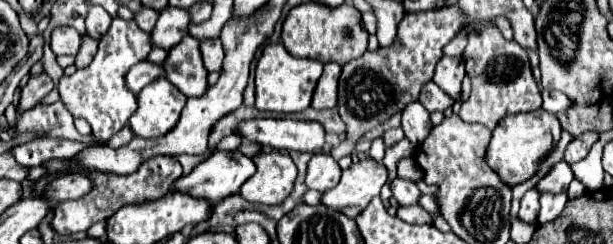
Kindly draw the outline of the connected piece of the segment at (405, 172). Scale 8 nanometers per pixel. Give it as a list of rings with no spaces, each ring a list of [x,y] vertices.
[[[403,158],[403,160],[397,164],[397,176],[399,176],[399,178],[405,178],[405,180],[411,180],[411,182],[417,182],[417,180],[423,178],[421,168],[415,164],[413,158]]]

